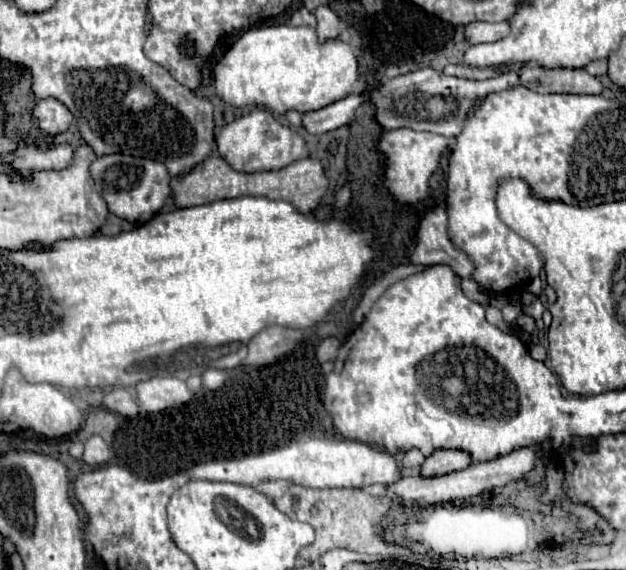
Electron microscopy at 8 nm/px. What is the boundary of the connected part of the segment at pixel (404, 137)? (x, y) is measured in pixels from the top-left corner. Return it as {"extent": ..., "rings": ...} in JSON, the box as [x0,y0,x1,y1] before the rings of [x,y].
{"extent":[379,129,449,203],"rings":[[[413,129],[385,131],[379,141],[379,149],[387,159],[385,183],[389,187],[389,193],[403,203],[417,203],[425,199],[429,193],[429,177],[437,169],[441,153],[447,145],[449,145],[449,139],[435,133],[419,133]]]}

